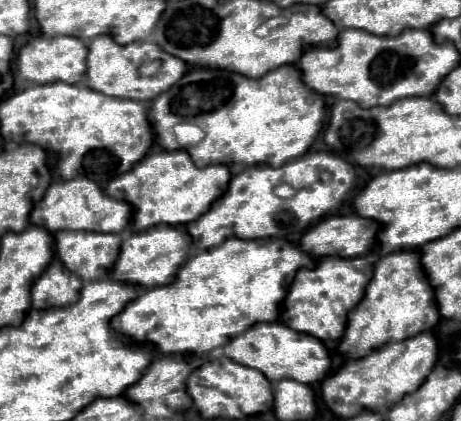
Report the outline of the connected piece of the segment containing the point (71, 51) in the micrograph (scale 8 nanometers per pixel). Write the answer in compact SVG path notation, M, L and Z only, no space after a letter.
M35 37L21 51L17 59L19 73L23 81L29 83L71 83L71 85L87 85L87 53L89 43L79 37Z

